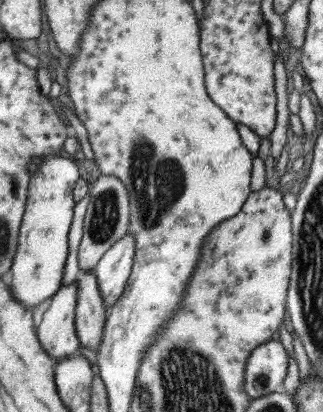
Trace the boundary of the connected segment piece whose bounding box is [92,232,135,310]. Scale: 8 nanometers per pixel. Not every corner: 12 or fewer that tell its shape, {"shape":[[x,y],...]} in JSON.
{"shape":[[128,232],[92,270],[105,310],[122,293],[135,240]]}

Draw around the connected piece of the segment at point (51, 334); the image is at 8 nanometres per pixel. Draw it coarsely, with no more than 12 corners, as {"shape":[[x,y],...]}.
{"shape":[[75,280],[50,296],[35,328],[55,360],[80,348],[74,327]]}

